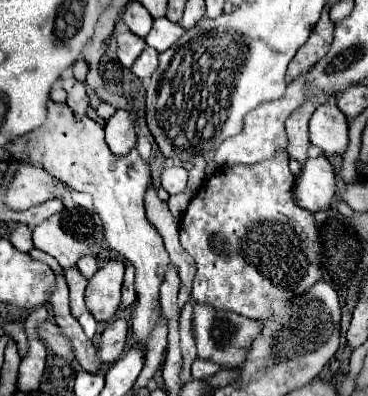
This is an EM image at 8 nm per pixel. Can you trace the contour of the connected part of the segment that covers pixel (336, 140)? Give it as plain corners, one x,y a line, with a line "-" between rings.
333,101
323,103
315,109
309,121
309,135
311,135
311,143
319,147
325,155
345,153
349,145
347,119

